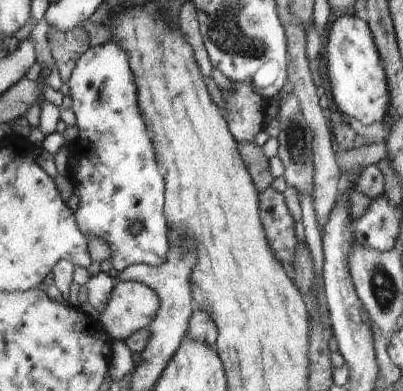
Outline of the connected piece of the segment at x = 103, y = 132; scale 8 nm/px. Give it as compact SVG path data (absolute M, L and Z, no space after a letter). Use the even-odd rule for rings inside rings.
M109 40L104 45L97 47L90 47L76 63L70 79L68 79L68 87L70 87L70 97L72 98L72 111L76 116L78 122L77 145L80 146L78 150L73 151L73 165L72 165L72 184L75 186L74 194L78 195L78 207L74 209L74 217L78 223L78 229L81 233L86 233L88 237L102 237L110 251L112 251L112 265L117 272L123 271L129 268L133 264L149 264L150 266L160 267L166 263L166 255L170 249L170 237L169 226L165 221L164 206L165 206L165 179L160 177L158 169L156 169L156 155L152 153L152 143L150 143L150 133L146 135L146 129L144 129L144 123L142 123L142 117L140 109L138 108L138 101L136 95L136 87L134 85L134 77L132 77L132 71L128 67L128 55L122 47L118 47L118 43L114 40ZM134 223L142 223L142 231L132 231L132 225Z

